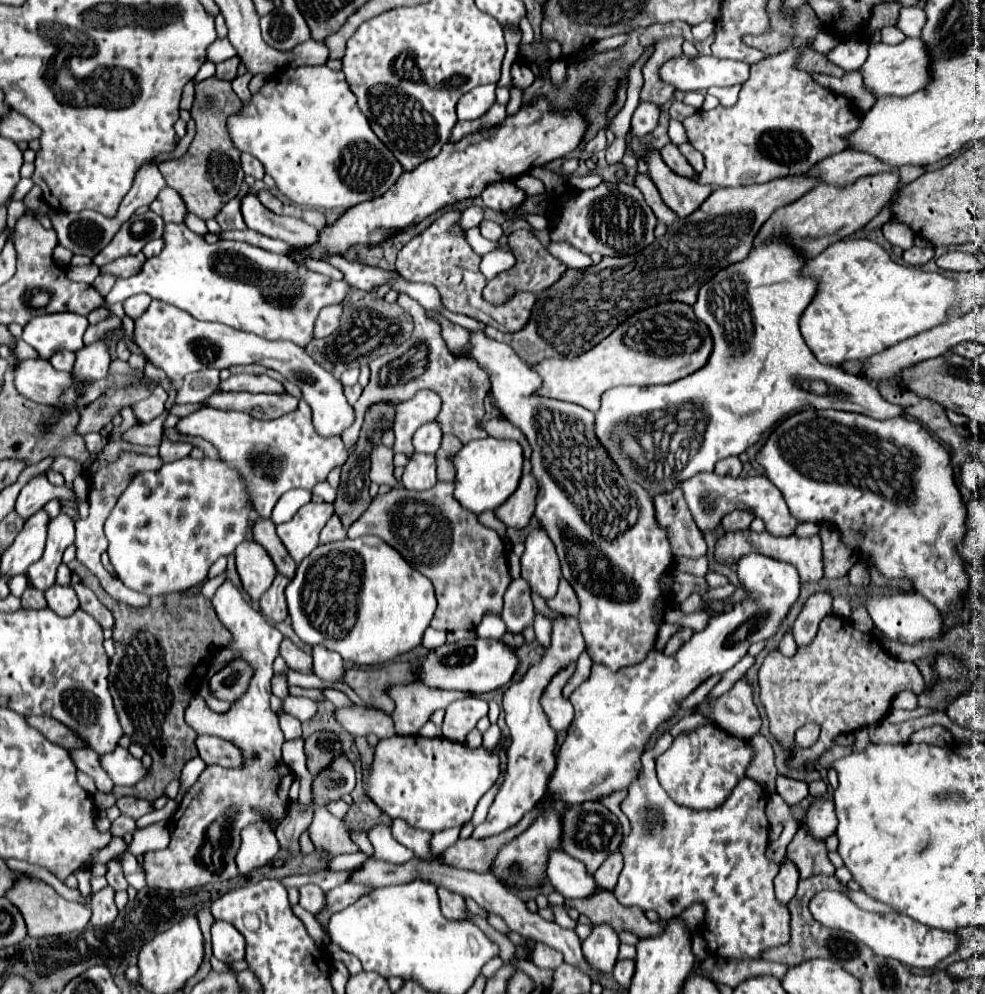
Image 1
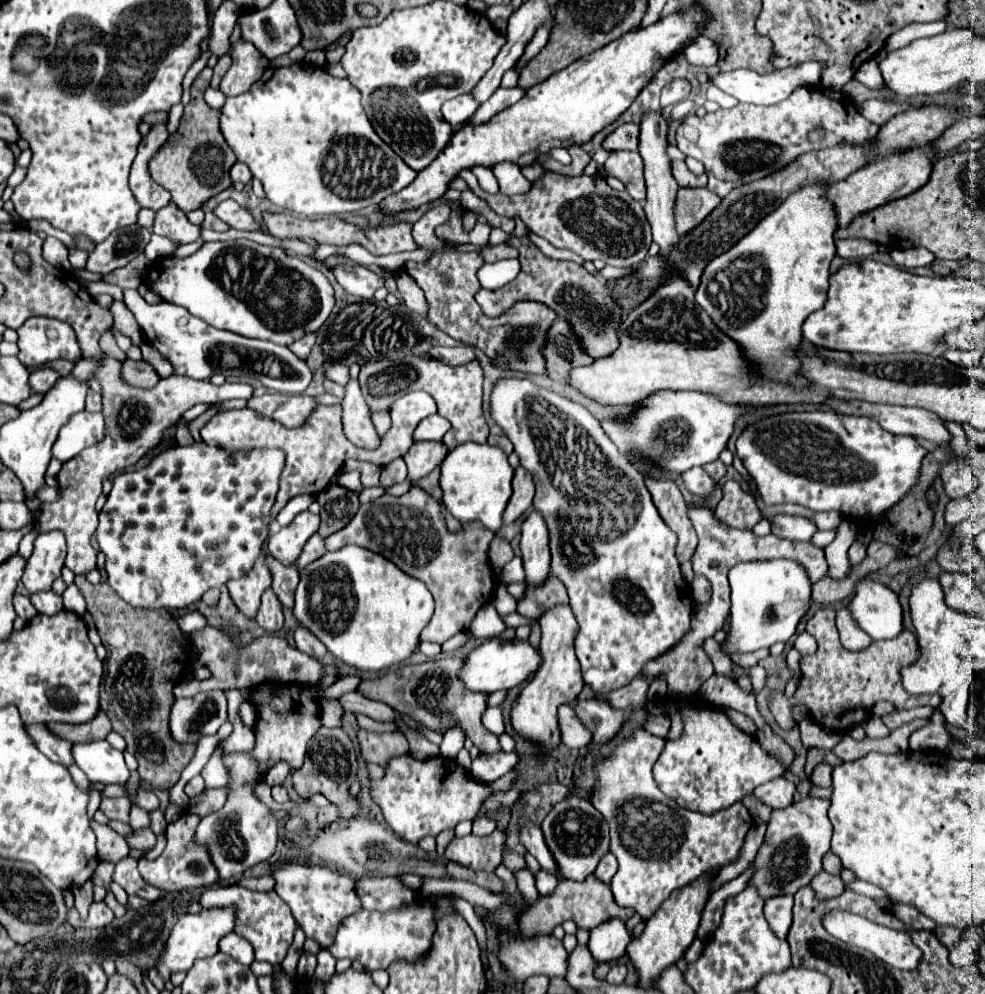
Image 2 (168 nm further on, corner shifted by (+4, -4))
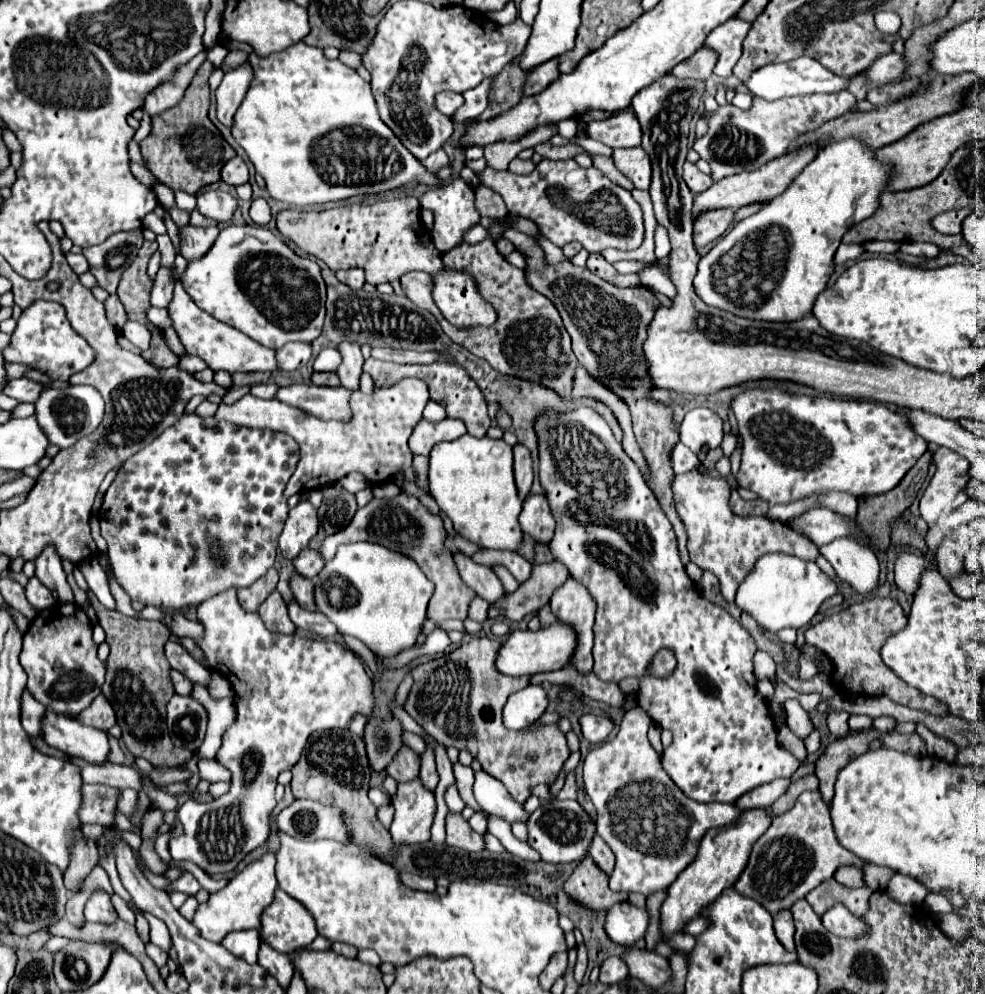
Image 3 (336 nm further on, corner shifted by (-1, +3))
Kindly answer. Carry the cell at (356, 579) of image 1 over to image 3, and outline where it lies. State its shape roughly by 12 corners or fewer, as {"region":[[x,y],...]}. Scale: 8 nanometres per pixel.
{"region":[[341,544],[315,606],[377,656],[417,642],[433,584],[407,556]]}

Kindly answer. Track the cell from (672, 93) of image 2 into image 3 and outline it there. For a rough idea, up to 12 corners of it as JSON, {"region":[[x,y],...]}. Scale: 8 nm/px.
{"region":[[699,48],[671,70],[675,78],[707,80],[717,54]]}

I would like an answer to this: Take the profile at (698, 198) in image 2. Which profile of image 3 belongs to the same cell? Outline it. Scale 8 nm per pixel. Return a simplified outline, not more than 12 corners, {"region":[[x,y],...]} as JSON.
{"region":[[715,208],[693,220],[693,244],[703,248],[731,226],[733,210]]}

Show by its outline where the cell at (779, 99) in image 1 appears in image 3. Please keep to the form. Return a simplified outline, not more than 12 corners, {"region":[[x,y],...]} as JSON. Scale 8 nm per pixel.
{"region":[[855,96],[753,98],[703,110],[693,150],[713,182],[783,156],[799,134]]}

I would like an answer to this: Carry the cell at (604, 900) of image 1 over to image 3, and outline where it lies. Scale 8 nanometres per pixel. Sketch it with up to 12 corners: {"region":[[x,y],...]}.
{"region":[[589,856],[567,878],[565,892],[595,912],[627,902]]}

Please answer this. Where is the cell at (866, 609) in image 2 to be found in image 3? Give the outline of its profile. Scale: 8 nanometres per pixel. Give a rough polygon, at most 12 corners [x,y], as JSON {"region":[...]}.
{"region":[[853,538],[819,548],[859,594],[879,588],[879,562]]}

